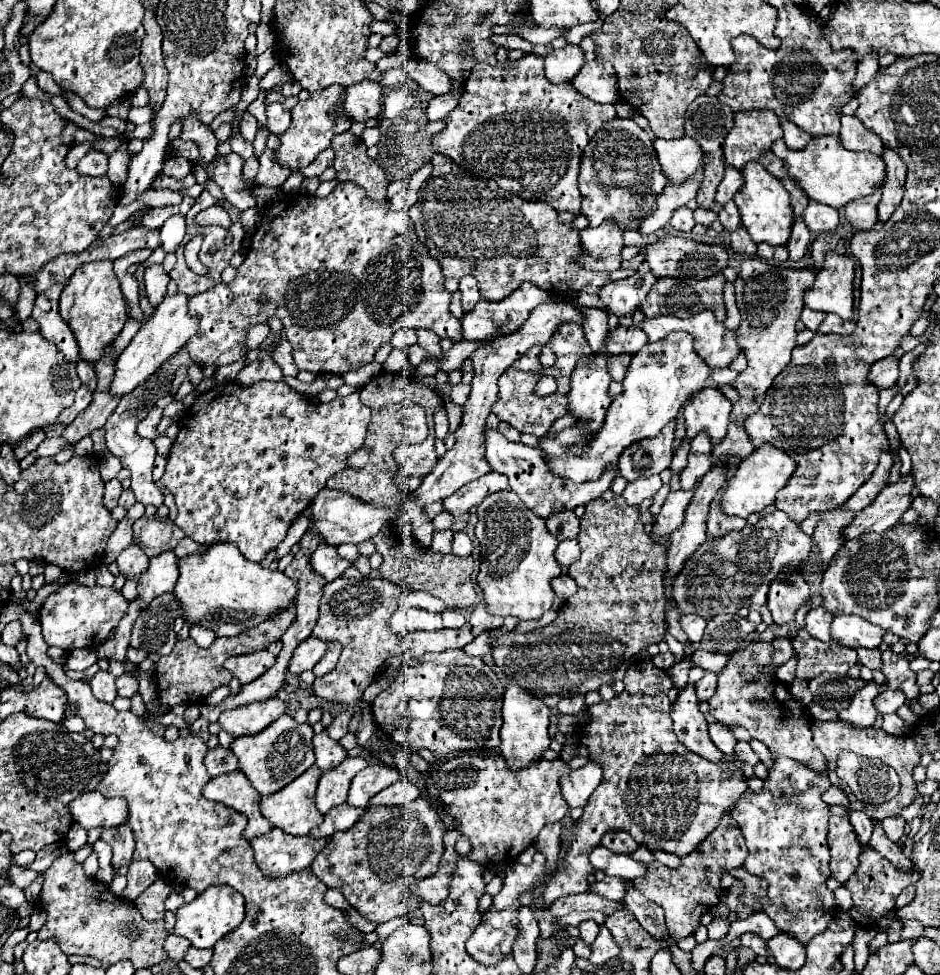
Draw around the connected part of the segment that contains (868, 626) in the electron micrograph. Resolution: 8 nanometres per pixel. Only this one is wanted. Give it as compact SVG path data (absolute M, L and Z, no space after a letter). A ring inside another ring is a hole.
M840 615L834 617L832 621L832 639L834 641L842 641L846 647L866 647L866 649L874 649L882 643L882 629L858 615Z

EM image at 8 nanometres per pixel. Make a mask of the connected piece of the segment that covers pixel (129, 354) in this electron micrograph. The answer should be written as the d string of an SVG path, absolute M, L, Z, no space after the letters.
M182 293L164 297L164 301L154 311L154 315L144 323L144 327L134 335L130 345L118 357L116 371L114 371L114 381L112 381L112 387L110 387L110 395L120 397L120 395L126 395L126 393L134 391L156 369L160 369L160 365L166 363L180 347L184 347L190 337L194 337L194 333L198 331L198 319L188 315L186 303L188 303L188 297L182 295Z

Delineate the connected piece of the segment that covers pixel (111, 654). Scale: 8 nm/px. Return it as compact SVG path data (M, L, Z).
M132 601L128 607L126 617L118 623L118 627L106 637L106 641L98 647L98 659L110 659L110 661L118 661L124 663L126 661L126 651L128 651L128 639L130 639L130 629L132 623L138 617L138 601Z

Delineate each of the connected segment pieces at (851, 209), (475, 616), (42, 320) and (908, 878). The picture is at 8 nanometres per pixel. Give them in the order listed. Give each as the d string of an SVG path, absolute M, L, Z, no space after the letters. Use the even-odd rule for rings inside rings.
M878 187L875 194L851 201L846 207L846 219L858 229L864 229L864 231L872 229L874 223L878 221L877 205L881 197L882 187Z
M480 603L478 607L472 609L472 615L470 615L470 627L472 627L472 633L474 637L484 633L484 631L492 631L492 629L498 629L502 627L502 617L494 617L486 611L486 605Z
M56 283L50 289L46 289L44 293L40 293L36 297L32 317L38 321L42 337L50 339L64 353L66 359L76 361L78 345L74 339L74 333L68 329L68 325L64 323L64 319L58 313L58 299L60 299L62 289L64 289L62 283Z
M868 847L859 857L860 865L856 869L856 879L854 881L846 881L844 887L852 893L852 913L850 917L862 925L862 927L874 927L878 919L886 917L890 911L896 909L896 897L900 895L900 891L910 885L916 883L920 879L920 871L918 867L912 867L908 871L900 871L898 867L894 867L890 861L883 858L876 850ZM858 911L858 913L854 913Z

